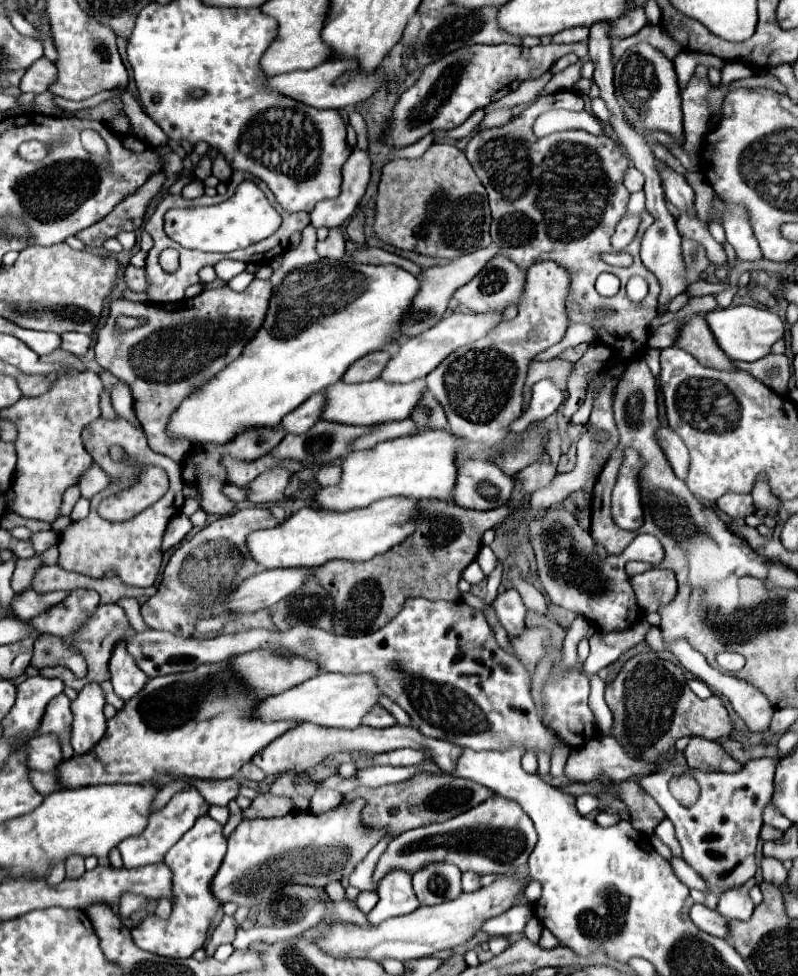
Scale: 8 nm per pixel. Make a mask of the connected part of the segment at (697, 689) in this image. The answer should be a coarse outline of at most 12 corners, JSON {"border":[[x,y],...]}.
{"border":[[691,679],[689,685],[697,697],[709,699],[713,691],[707,683]]}

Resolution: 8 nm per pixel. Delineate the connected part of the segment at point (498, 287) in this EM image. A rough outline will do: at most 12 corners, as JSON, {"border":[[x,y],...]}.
{"border":[[495,255],[455,299],[475,313],[519,305],[525,271]]}

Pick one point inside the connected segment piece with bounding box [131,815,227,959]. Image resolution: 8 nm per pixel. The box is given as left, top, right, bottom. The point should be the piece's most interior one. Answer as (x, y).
(196, 857)

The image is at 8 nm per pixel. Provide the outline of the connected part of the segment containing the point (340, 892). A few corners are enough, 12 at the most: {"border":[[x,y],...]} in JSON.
{"border":[[340,880],[331,881],[325,891],[333,901],[348,900]]}

